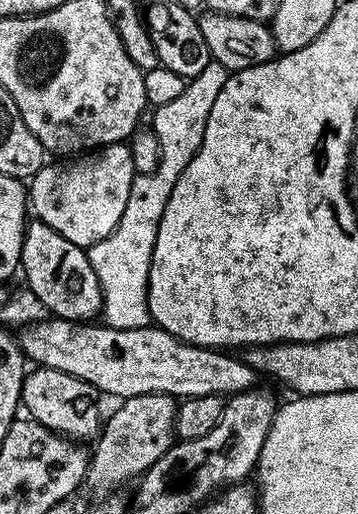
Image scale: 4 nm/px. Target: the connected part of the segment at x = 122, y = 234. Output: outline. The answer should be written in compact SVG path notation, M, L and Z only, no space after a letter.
M212 59L206 70L187 81L177 96L170 97L165 104L155 105L150 131L156 135L160 147L157 168L152 173L134 176L126 210L113 232L86 249L90 266L94 266L94 274L98 276L98 286L102 292L102 320L107 327L118 330L149 327L147 276L150 274L158 222L162 222L166 202L170 202L170 194L182 170L190 166L190 158L194 158L202 146L202 138L206 134L206 118L210 118L210 109L218 98L218 90L226 86L229 75L226 66Z

